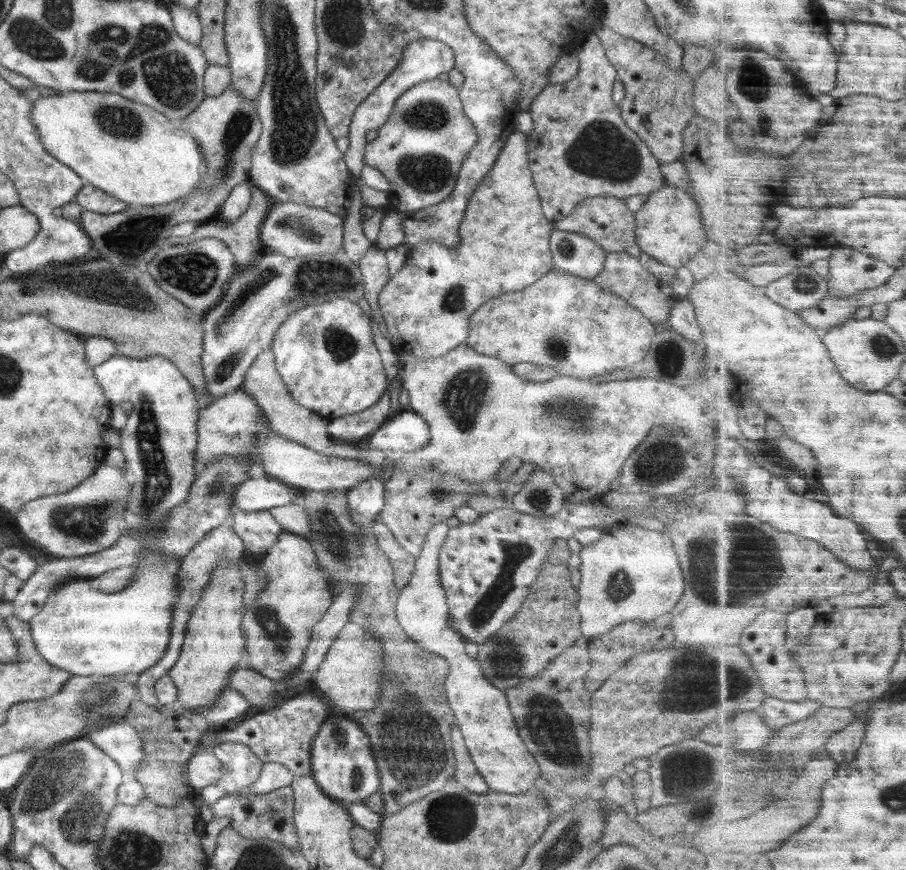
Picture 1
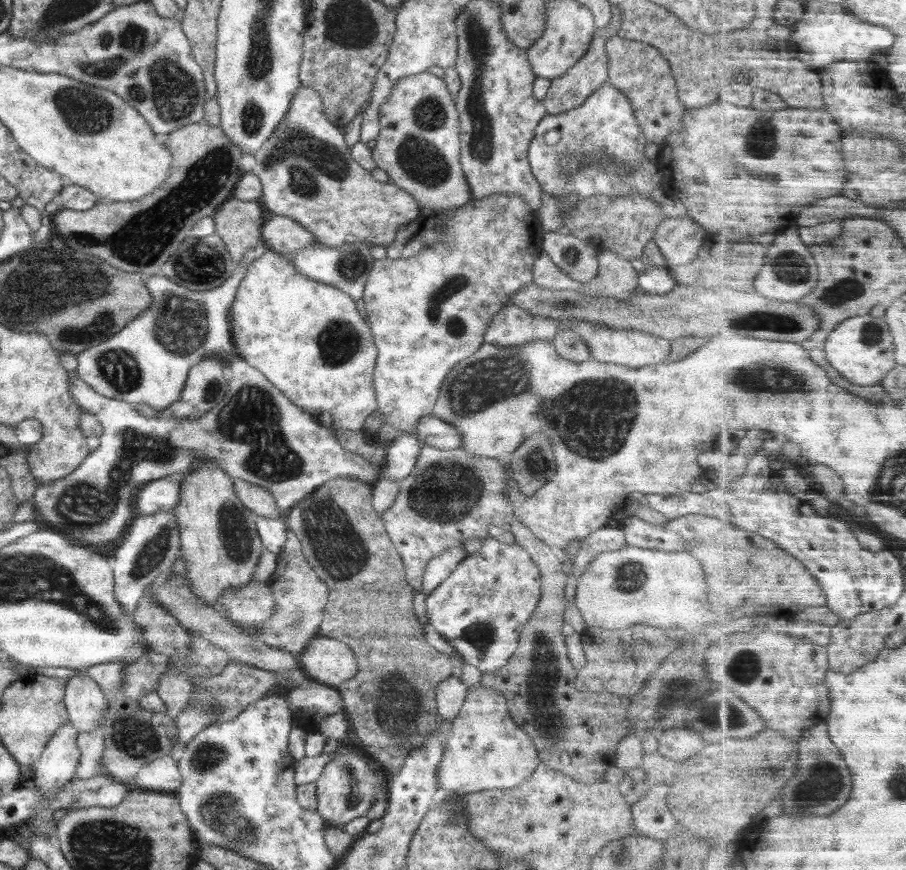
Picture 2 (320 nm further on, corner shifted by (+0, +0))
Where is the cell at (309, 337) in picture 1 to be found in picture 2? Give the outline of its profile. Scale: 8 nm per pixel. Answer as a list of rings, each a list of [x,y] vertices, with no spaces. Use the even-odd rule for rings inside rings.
[[[268,248],[263,256],[250,263],[242,282],[238,285],[237,293],[231,306],[233,314],[229,329],[231,332],[231,343],[235,346],[237,355],[249,365],[257,368],[276,389],[280,390],[288,400],[292,401],[292,404],[304,409],[310,416],[313,416],[316,422],[319,422],[326,428],[330,428],[332,431],[346,429],[365,433],[368,429],[365,426],[364,420],[377,410],[377,400],[373,385],[373,370],[377,359],[377,348],[373,341],[371,326],[360,315],[354,302],[355,300],[351,296],[348,296],[348,294],[342,292],[339,288],[316,282],[316,280],[304,276],[295,267],[295,264],[289,257],[282,256]]]

